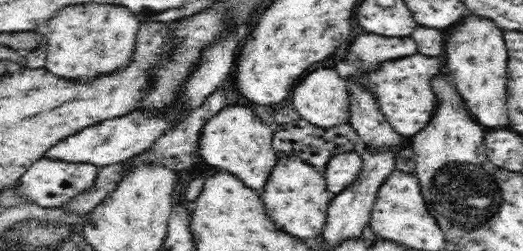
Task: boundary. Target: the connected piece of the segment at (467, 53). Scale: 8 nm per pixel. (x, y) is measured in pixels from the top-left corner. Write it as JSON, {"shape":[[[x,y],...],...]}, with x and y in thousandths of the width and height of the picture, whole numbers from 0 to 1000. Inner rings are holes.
{"shape":[[[893,72],[855,151],[855,271],[870,311],[870,343],[881,367],[897,446],[924,502],[969,502],[966,359],[969,359],[969,199],[958,151],[958,120],[931,80]]]}

